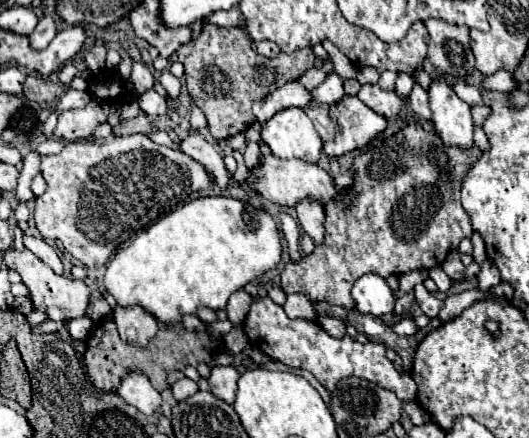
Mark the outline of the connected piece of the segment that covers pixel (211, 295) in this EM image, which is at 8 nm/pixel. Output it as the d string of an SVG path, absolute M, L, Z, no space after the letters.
M198 198L136 233L132 244L118 250L110 258L104 274L104 286L120 306L126 308L140 304L158 322L178 324L180 316L194 314L194 308L226 308L230 294L244 288L260 274L276 268L276 264L280 262L280 254L280 234L270 214L266 214L264 210L256 210L252 204L240 202L236 198Z

